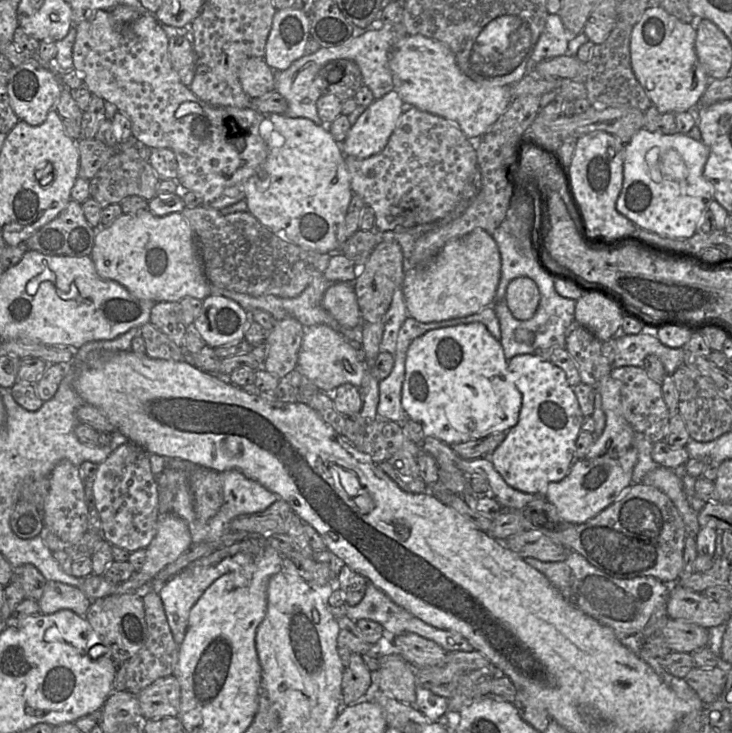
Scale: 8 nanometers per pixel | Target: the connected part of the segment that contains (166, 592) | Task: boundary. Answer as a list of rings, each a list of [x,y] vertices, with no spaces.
[[[225,558],[213,566],[188,565],[157,591],[179,646],[185,638],[192,607],[217,579],[231,570],[231,563],[231,558]]]

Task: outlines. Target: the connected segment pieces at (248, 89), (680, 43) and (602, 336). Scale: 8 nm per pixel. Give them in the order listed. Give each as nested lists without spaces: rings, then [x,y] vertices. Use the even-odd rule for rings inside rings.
[[[250,57],[244,61],[239,69],[239,79],[244,92],[251,99],[275,90],[274,70],[267,65],[264,57]]]
[[[658,4],[648,7],[633,27],[630,41],[631,67],[652,105],[661,113],[677,114],[694,110],[710,81],[715,80],[708,77],[698,61],[695,51],[696,35],[695,24],[681,22]]]
[[[584,292],[576,301],[575,320],[601,342],[615,335],[622,317],[617,305],[603,292]]]

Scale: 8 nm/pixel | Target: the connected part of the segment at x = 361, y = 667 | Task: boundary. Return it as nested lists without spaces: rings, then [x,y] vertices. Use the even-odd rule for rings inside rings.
[[[353,653],[342,678],[342,702],[345,706],[354,704],[364,697],[371,686],[371,672],[362,655]]]

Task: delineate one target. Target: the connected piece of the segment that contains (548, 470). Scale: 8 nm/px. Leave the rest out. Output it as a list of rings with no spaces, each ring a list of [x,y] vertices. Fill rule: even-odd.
[[[536,354],[516,355],[508,361],[512,381],[522,394],[517,424],[490,455],[494,468],[513,489],[541,494],[551,482],[564,479],[575,462],[575,444],[584,415],[565,372]]]

